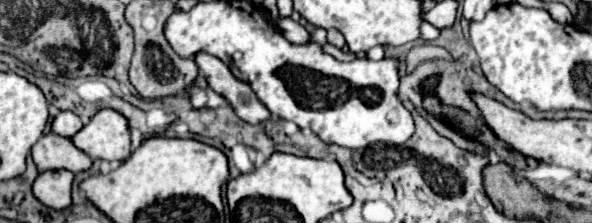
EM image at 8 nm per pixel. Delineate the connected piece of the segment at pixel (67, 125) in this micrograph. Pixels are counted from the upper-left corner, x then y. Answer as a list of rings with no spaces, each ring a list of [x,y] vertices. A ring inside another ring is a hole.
[[[62,110],[52,118],[52,132],[58,136],[64,136],[64,138],[74,136],[82,126],[84,126],[82,120],[70,110]]]

